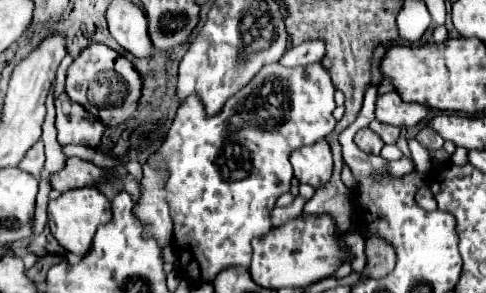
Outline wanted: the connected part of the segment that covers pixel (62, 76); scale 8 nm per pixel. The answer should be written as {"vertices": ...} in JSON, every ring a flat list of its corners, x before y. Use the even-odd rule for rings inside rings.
{"vertices":[[66,54,64,60,62,60,60,66,58,66,58,72,56,72,56,96,58,96,62,90,65,90,66,70,68,70,68,66,70,66,70,62,72,62,72,56]]}

